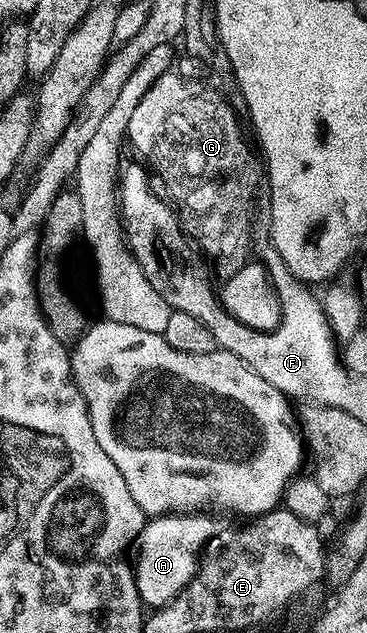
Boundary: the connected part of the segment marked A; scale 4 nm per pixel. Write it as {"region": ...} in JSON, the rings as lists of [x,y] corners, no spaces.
{"region":[[[207,511],[168,513],[152,516],[144,524],[137,538],[139,558],[133,561],[135,590],[139,592],[140,602],[144,606],[167,605],[193,579],[197,555],[204,552],[207,542],[221,529],[221,525],[211,517],[214,516]]]}

